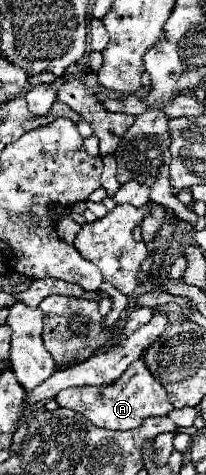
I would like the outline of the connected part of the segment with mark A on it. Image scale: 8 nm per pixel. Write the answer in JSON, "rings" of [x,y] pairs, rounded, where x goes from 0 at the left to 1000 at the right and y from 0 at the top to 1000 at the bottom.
{"rings":[[[694,754],[655,758],[539,813],[403,813],[403,817],[325,817],[267,834],[286,855],[345,859],[413,880],[432,880],[461,897],[510,897],[539,905],[655,905],[723,876],[811,876],[840,855],[811,838],[801,817],[743,796],[714,779]]]}

